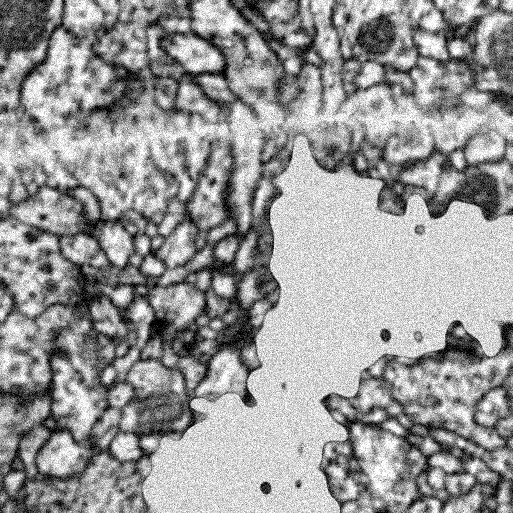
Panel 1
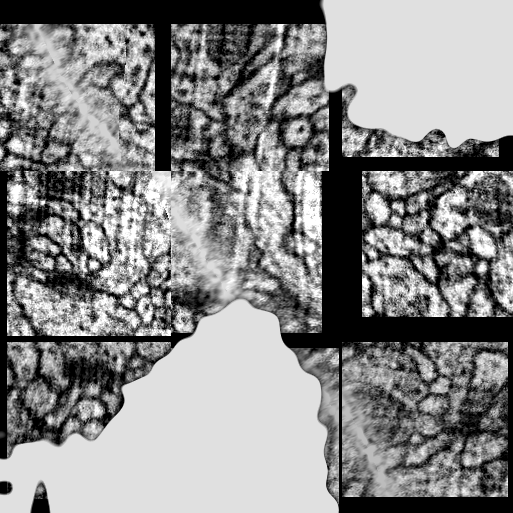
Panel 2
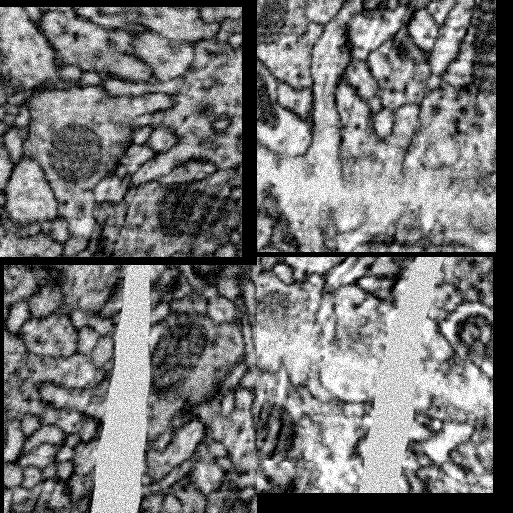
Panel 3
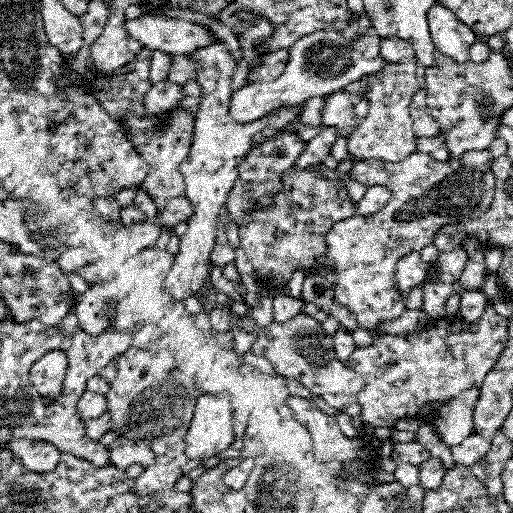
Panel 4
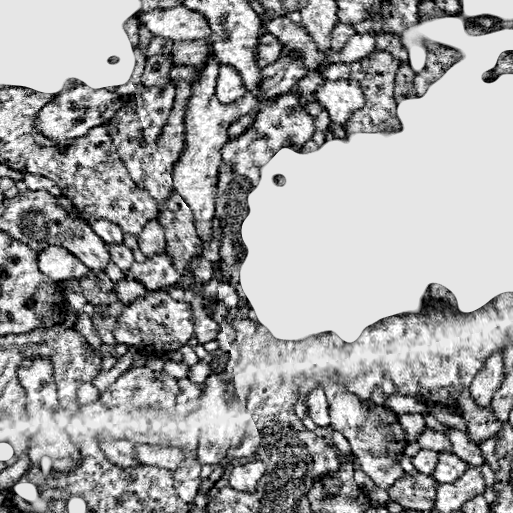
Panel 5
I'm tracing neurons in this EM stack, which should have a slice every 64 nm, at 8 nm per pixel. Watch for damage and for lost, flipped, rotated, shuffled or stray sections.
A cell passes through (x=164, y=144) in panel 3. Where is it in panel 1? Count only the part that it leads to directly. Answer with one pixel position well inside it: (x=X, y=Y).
(x=118, y=396)

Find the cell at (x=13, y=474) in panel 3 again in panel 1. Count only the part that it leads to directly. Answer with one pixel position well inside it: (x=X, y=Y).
(x=456, y=485)

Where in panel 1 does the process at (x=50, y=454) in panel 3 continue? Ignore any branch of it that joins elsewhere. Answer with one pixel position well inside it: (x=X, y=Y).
(x=444, y=461)

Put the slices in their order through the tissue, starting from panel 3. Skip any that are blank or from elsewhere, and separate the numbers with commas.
3, 4, 2, 5, 1

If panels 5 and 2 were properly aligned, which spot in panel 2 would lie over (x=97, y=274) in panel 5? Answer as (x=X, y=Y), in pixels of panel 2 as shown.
(x=444, y=247)

